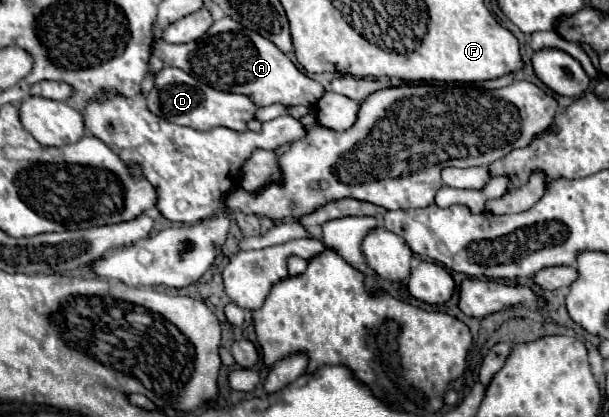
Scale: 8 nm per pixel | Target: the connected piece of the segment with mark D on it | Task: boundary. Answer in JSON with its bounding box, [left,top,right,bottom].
[148,68,256,130]

